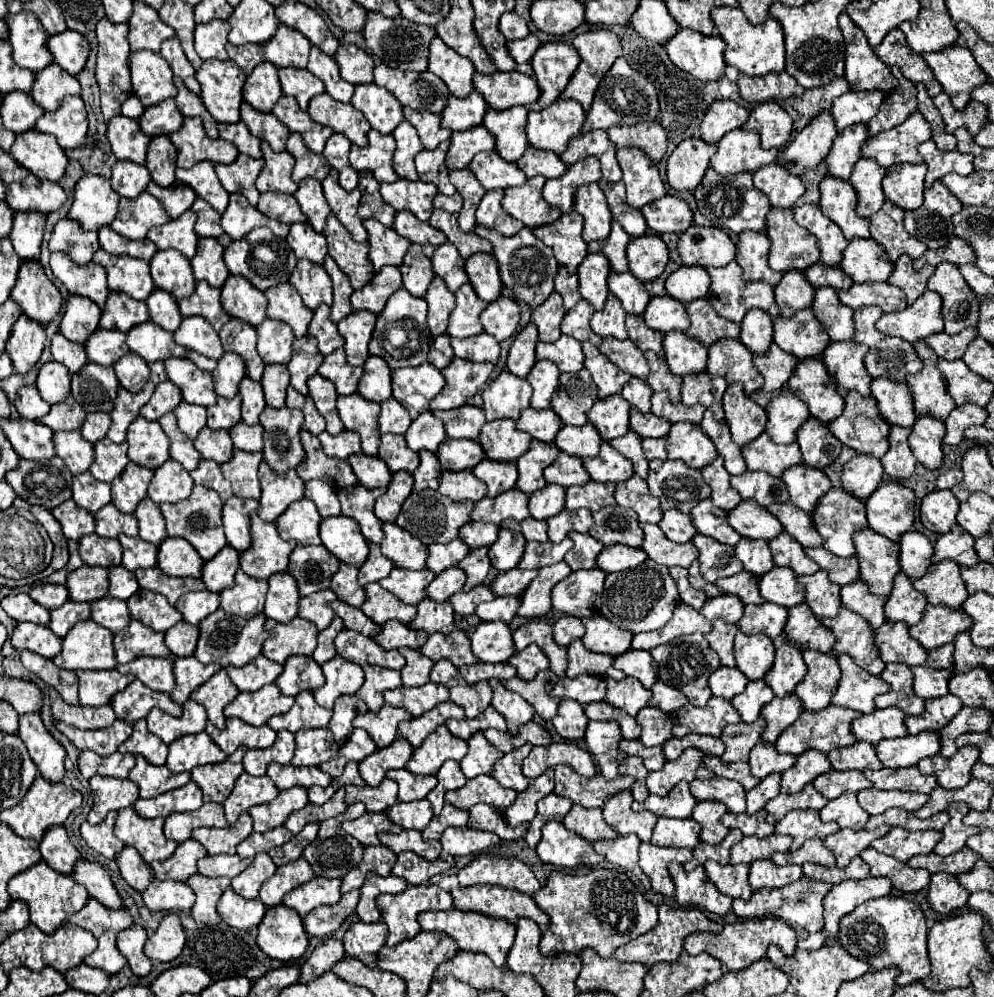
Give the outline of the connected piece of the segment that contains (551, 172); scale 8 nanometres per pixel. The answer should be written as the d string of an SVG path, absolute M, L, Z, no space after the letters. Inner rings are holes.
M528 147L526 153L520 157L520 161L516 163L526 173L528 179L534 175L544 175L546 179L550 179L566 173L564 161L554 151L542 151L536 147Z

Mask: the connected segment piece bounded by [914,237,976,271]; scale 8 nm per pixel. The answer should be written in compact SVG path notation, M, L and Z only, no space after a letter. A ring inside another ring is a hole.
M952 237L944 247L936 249L936 251L926 251L926 255L918 257L914 261L914 269L918 271L924 265L938 265L942 261L948 261L948 263L954 263L954 265L966 265L966 263L972 265L976 261L976 255L966 241Z

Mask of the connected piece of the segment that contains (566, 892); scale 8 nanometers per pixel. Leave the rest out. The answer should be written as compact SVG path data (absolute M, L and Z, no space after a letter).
M604 867L586 875L552 871L534 901L550 917L550 927L540 939L544 955L580 953L584 947L592 947L598 955L610 957L616 947L650 931L658 921L656 905L642 895L640 887L626 873Z

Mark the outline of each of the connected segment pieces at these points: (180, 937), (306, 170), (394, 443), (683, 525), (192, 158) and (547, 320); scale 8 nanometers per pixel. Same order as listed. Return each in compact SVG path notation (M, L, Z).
M168 913L160 921L160 927L154 931L154 935L146 941L144 953L152 961L172 961L182 953L184 943L186 935L180 917L176 913Z
M290 133L288 143L286 143L286 151L296 159L296 167L292 171L292 179L296 183L300 179L306 179L306 177L324 179L324 175L330 171L330 165L326 163L326 157L312 153L304 145L304 141L302 141L302 137L298 133Z
M382 435L380 437L380 447L378 447L378 457L386 461L392 473L396 471L414 471L418 467L418 453L412 451L406 445L406 439L402 435Z
M672 509L664 511L664 517L658 525L666 533L666 537L674 543L686 543L698 533L698 529L692 523L692 517L682 511L672 511Z
M186 117L184 125L170 135L178 151L178 167L190 169L192 165L208 159L212 163L234 163L238 149L224 139L210 139L202 127L202 119Z
M554 291L542 305L538 305L532 311L532 323L536 323L540 341L554 343L562 333L560 333L560 321L564 319L564 307L562 307L562 297Z

